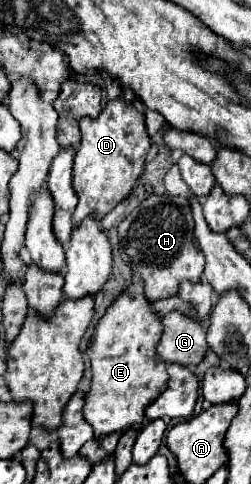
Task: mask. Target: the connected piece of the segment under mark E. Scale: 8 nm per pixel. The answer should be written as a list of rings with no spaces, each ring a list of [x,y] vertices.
[[[140,281],[126,287],[98,321],[86,351],[92,363],[92,383],[84,405],[84,419],[92,425],[96,437],[102,433],[142,427],[144,409],[168,383],[168,373],[162,367],[164,361],[156,353],[160,337],[162,315],[156,313],[152,303],[144,297],[144,285]]]

